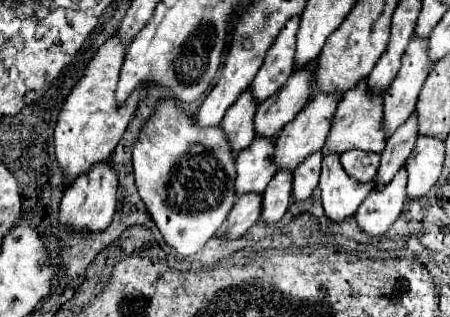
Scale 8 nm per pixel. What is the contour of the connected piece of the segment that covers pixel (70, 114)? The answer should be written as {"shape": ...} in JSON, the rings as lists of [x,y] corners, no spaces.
{"shape":[[[117,34],[107,38],[105,44],[89,60],[83,76],[73,86],[73,90],[69,92],[69,96],[65,98],[59,110],[59,118],[55,126],[55,152],[61,164],[61,170],[67,178],[67,184],[71,184],[79,174],[87,172],[93,164],[105,162],[111,158],[119,138],[123,136],[129,120],[137,110],[139,94],[143,88],[135,90],[135,94],[131,94],[131,98],[127,98],[123,106],[115,102],[119,70],[125,60],[125,52],[127,52],[127,44],[119,40]]]}

